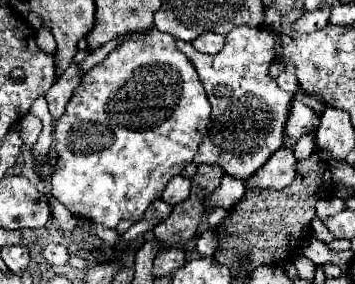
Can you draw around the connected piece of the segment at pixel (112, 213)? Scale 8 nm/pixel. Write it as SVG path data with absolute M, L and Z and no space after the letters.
M151 27L147 29L147 35L141 37L141 39L127 39L123 41L117 49L113 49L105 61L101 61L99 65L95 65L85 77L83 77L83 83L75 89L69 105L67 105L67 111L63 113L61 119L55 121L55 151L57 151L57 167L53 171L53 181L51 181L51 193L53 197L63 203L73 215L77 217L85 217L93 223L99 223L107 229L115 229L115 225L121 221L121 219L135 219L139 221L145 213L145 209L161 199L161 193L165 189L165 185L169 183L171 177L179 175L181 169L185 169L191 161L193 161L193 155L197 153L197 147L201 145L203 141L203 135L207 131L207 123L209 123L209 113L211 113L211 105L205 97L205 89L197 77L197 71L195 67L191 65L191 61L187 59L187 55L183 55L181 51L177 51L175 47L175 37L167 35L167 33L159 33L159 29Z

